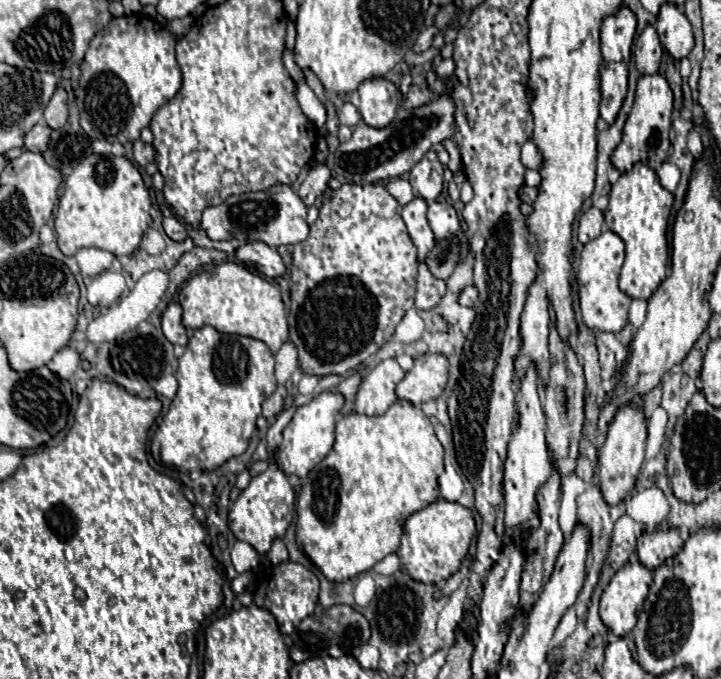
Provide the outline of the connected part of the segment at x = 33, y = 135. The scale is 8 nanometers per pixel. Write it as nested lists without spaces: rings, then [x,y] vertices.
[[[44,123],[34,125],[34,127],[24,135],[24,147],[26,147],[28,151],[42,153],[44,147],[48,147],[50,133],[52,133],[52,129],[50,129],[48,125],[44,125]]]

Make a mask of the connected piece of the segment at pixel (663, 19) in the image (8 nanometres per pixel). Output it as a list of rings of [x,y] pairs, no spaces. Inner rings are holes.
[[[668,1],[660,7],[655,28],[660,35],[662,45],[668,49],[668,53],[674,59],[686,57],[690,53],[690,49],[694,47],[690,21],[676,5],[672,5]]]

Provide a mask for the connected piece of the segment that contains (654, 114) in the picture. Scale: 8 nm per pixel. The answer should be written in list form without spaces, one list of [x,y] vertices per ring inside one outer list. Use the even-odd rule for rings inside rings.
[[[658,73],[642,75],[638,79],[638,89],[636,89],[632,111],[622,131],[622,141],[610,157],[614,167],[618,167],[620,171],[630,171],[634,163],[642,161],[650,165],[654,171],[658,171],[660,165],[668,159],[670,125],[672,125],[672,89],[668,87],[668,81]]]

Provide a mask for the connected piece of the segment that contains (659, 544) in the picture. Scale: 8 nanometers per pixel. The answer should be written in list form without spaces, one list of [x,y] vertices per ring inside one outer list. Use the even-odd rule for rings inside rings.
[[[670,527],[670,529],[656,529],[656,531],[644,531],[642,537],[638,539],[638,557],[640,561],[650,567],[656,569],[660,563],[664,563],[664,559],[676,555],[676,551],[680,551],[682,547],[682,537],[680,537],[680,529],[678,527]]]

